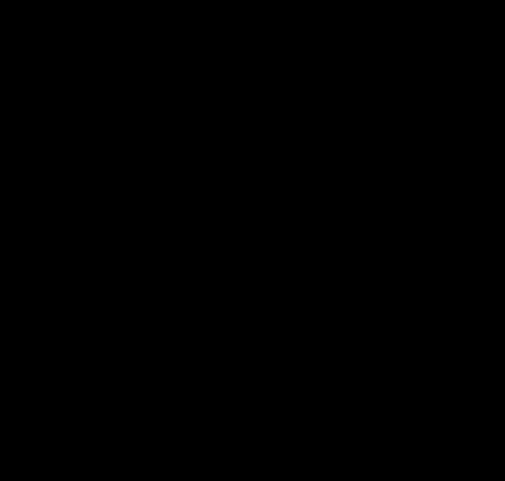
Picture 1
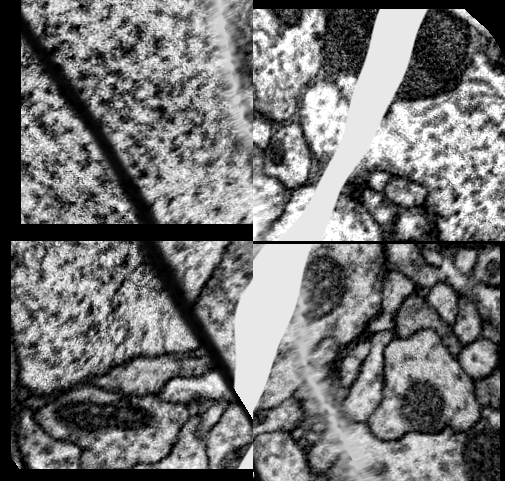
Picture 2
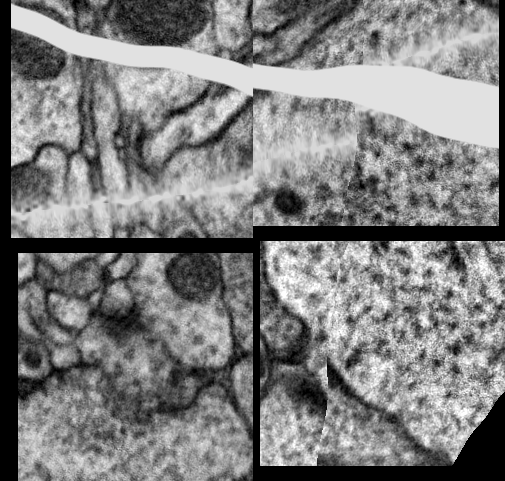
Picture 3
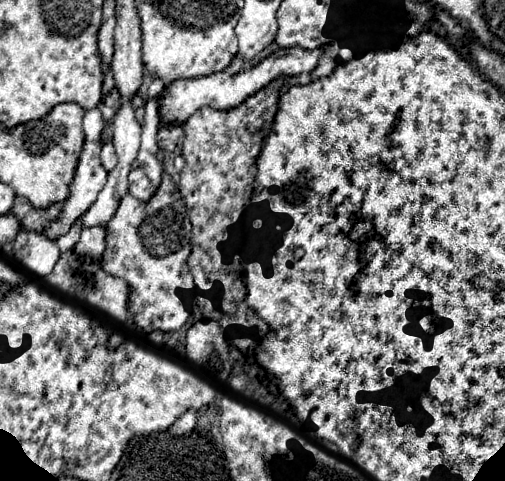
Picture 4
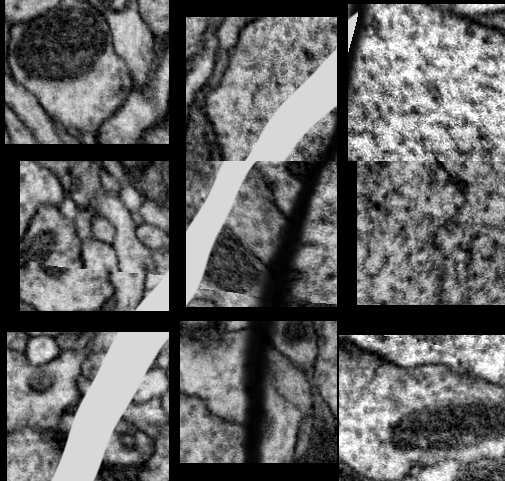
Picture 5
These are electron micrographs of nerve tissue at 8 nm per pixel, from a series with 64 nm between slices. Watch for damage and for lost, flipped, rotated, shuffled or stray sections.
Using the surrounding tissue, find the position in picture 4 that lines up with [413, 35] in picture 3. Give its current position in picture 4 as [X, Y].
[437, 117]

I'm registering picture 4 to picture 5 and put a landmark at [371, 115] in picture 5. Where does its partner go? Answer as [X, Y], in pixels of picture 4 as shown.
[426, 209]

